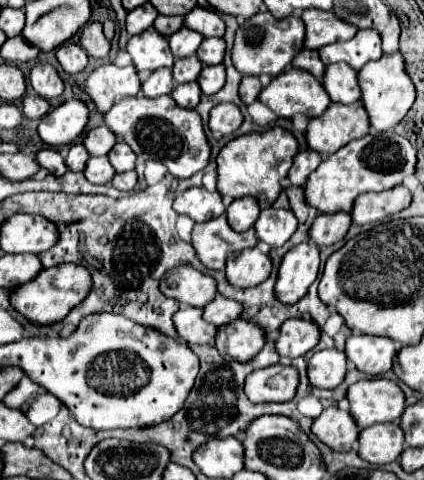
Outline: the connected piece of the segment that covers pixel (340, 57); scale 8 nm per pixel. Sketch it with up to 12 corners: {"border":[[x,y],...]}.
{"border":[[359,30],[353,40],[319,48],[327,66],[347,62],[361,70],[381,58],[381,36]]}

